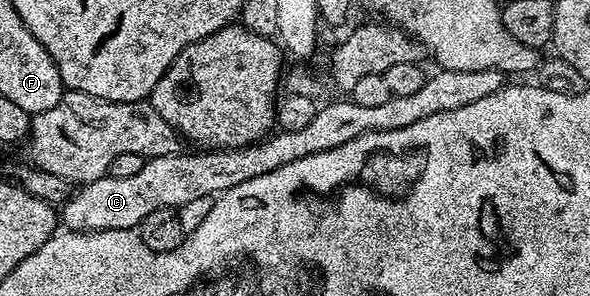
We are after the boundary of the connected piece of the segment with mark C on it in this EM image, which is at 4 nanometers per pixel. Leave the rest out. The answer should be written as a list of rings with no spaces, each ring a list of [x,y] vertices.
[[[438,69],[427,76],[424,87],[413,95],[391,97],[388,103],[377,107],[360,107],[360,103],[349,99],[338,99],[331,105],[323,104],[316,119],[311,119],[300,131],[278,131],[255,145],[245,145],[239,149],[210,149],[185,153],[179,151],[163,157],[143,160],[136,175],[123,177],[105,176],[95,181],[87,181],[60,206],[60,221],[67,230],[76,233],[95,233],[109,229],[137,230],[144,215],[160,209],[177,210],[179,206],[201,196],[215,196],[244,183],[256,179],[256,175],[268,175],[284,163],[304,159],[304,155],[335,149],[365,133],[392,131],[420,123],[428,115],[440,115],[440,111],[456,111],[456,107],[468,107],[487,95],[500,91],[504,75],[495,69],[488,71],[448,71]]]

